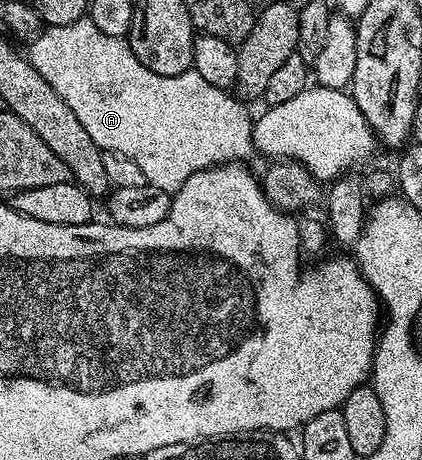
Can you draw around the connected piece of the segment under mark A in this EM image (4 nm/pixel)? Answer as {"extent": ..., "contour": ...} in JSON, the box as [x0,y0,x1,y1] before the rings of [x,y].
{"extent":[29,18,253,194],"contour":[[[90,18],[69,26],[48,27],[35,37],[29,51],[31,65],[45,82],[49,82],[49,86],[53,86],[53,90],[57,90],[65,106],[77,114],[77,122],[85,126],[89,138],[93,138],[104,153],[137,162],[147,183],[157,186],[162,192],[174,194],[193,174],[217,164],[246,161],[246,156],[253,152],[253,112],[251,116],[247,109],[250,107],[238,95],[209,86],[209,82],[194,70],[176,76],[153,74],[153,70],[146,68],[137,54],[133,54],[126,39],[101,33]]]}

